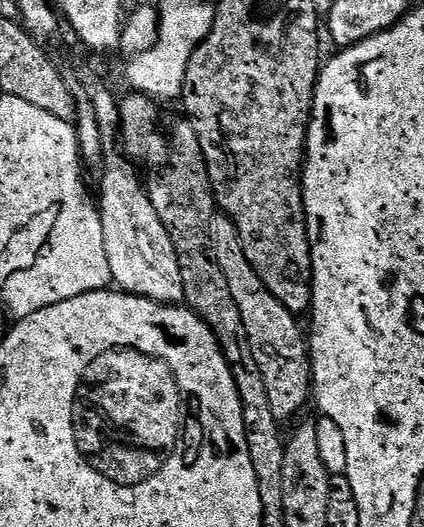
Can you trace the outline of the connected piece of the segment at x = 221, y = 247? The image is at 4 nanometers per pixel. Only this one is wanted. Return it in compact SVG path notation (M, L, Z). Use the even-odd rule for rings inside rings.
M221 211L215 212L210 220L210 247L224 279L228 279L228 291L232 291L236 307L240 307L240 319L244 319L244 331L248 331L248 344L252 346L252 359L256 359L260 375L264 375L272 415L276 415L280 423L286 423L289 417L296 416L305 407L306 401L308 405L312 397L310 355L303 326L301 329L299 318L288 312L284 303L264 287L252 263L248 263L248 255L244 255L238 229Z

